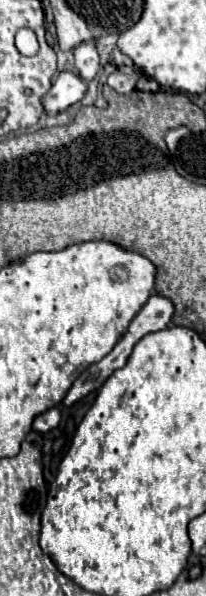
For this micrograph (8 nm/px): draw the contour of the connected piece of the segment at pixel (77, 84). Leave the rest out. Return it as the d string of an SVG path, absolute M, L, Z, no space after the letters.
M59 72L49 92L41 98L47 116L57 116L71 104L79 102L87 92L87 84L75 72Z

